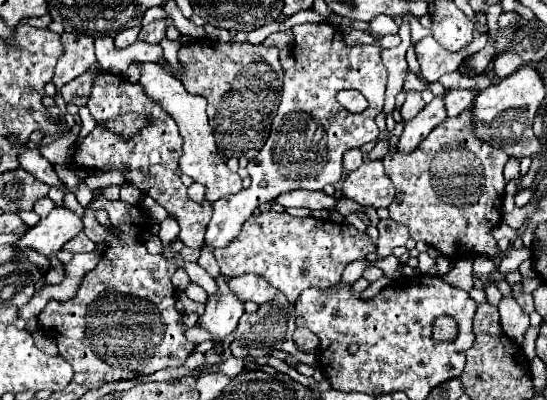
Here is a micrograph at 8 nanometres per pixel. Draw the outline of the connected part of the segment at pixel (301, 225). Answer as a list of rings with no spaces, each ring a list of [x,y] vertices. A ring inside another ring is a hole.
[[[268,211],[252,215],[242,227],[242,233],[234,239],[234,245],[216,249],[214,257],[222,275],[232,277],[256,273],[264,277],[272,287],[282,291],[290,303],[296,303],[304,289],[326,289],[336,285],[348,263],[364,259],[372,251],[376,251],[376,247],[370,237],[352,225],[314,217],[298,219],[290,217],[288,213]]]

